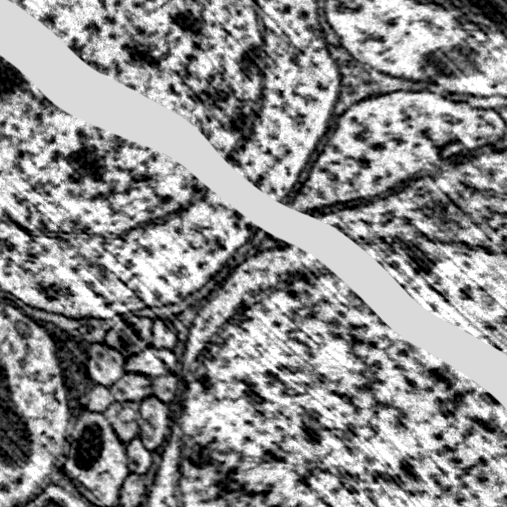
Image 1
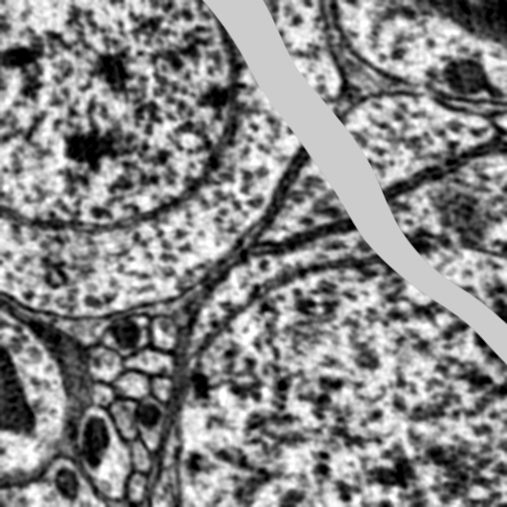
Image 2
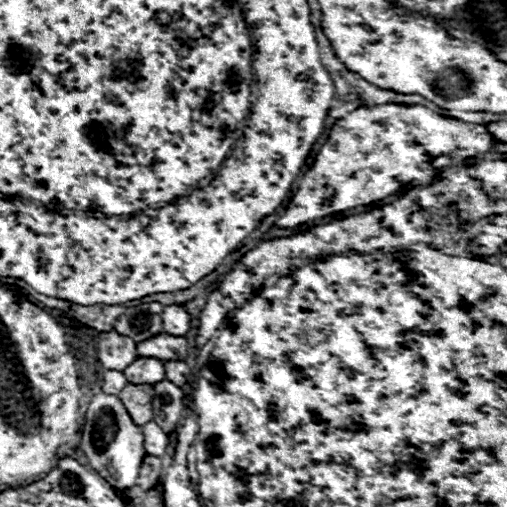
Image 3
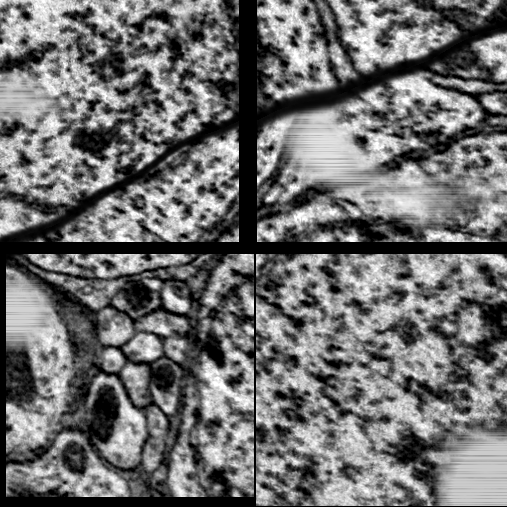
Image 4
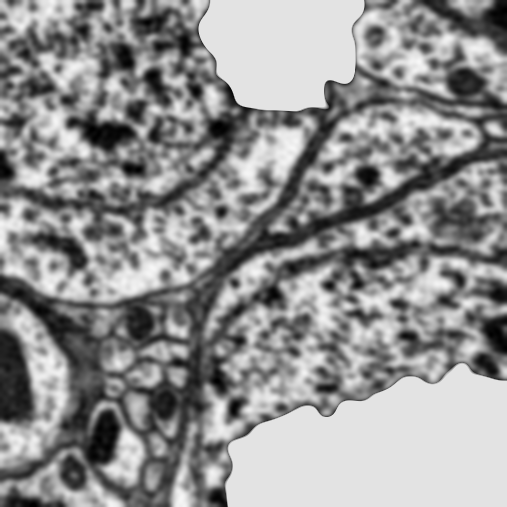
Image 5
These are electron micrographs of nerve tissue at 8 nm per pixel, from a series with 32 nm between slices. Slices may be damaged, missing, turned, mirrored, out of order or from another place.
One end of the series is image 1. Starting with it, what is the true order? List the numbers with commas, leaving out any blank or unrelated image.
1, 3, 2, 4, 5

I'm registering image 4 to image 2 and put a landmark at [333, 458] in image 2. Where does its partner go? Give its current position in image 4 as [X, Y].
[343, 438]

